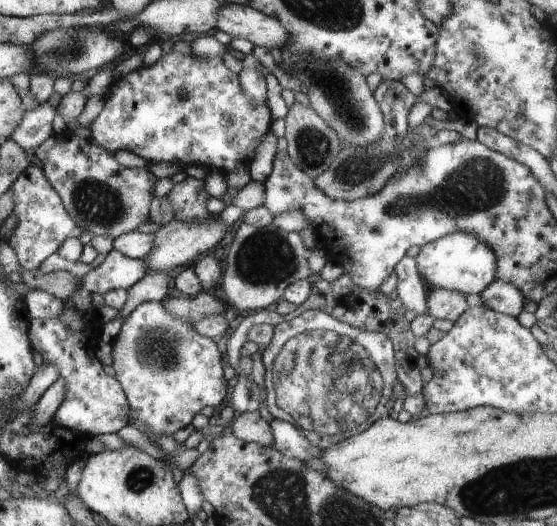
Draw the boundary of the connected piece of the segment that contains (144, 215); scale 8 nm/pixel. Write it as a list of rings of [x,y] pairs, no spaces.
[[[68,128],[54,131],[33,152],[66,211],[84,231],[116,239],[149,221],[149,204],[157,178],[147,167],[124,167],[92,138],[82,139]]]

